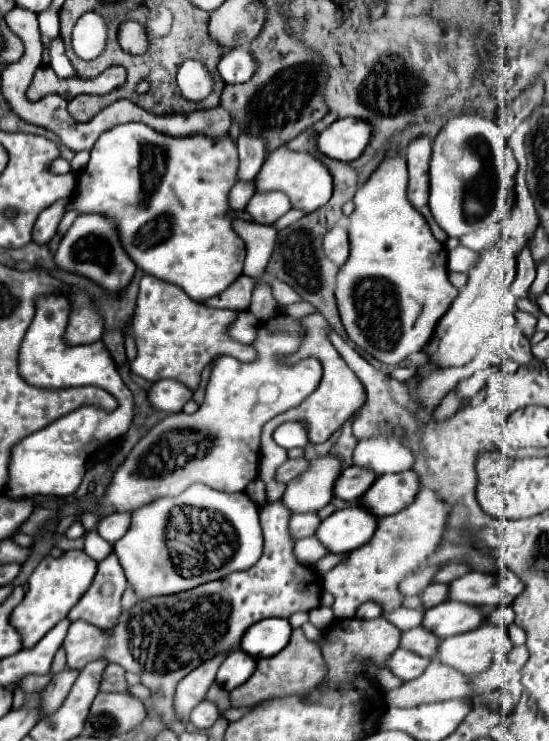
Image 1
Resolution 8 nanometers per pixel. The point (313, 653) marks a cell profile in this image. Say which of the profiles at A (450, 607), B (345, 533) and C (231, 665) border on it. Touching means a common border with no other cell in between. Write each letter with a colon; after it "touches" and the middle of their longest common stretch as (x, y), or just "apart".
A: apart
B: apart
C: touches (247, 679)

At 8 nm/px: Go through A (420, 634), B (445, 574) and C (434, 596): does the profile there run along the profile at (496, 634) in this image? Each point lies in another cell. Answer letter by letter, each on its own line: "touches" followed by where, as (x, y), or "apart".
A: touches (437, 648)
B: apart
C: apart

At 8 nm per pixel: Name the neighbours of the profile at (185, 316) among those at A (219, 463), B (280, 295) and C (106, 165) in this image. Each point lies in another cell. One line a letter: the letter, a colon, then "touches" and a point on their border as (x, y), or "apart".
A: touches (239, 359)
B: apart
C: touches (176, 285)

